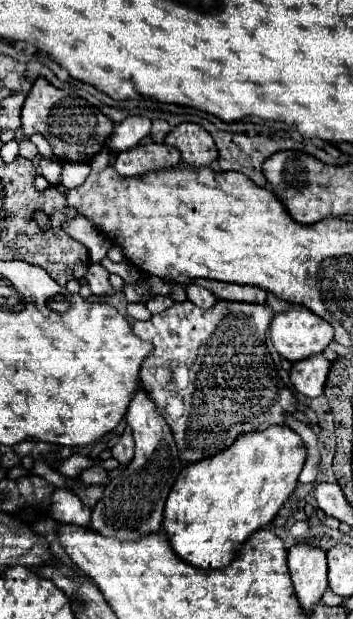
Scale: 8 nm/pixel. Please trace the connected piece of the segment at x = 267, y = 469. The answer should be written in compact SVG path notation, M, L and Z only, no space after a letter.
M270 426L270 430L258 432L258 434L244 434L230 446L230 450L216 454L214 458L206 458L206 462L196 462L178 474L178 480L166 500L164 508L164 522L162 530L166 532L166 538L170 540L172 550L184 560L190 562L196 568L204 570L220 570L228 562L232 562L242 550L244 542L260 528L270 524L280 506L290 498L298 484L298 474L306 460L306 448L302 438L290 430L288 426Z

